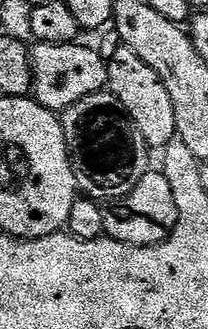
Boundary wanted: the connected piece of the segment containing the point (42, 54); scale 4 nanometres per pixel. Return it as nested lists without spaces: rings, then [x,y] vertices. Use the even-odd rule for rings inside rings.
[[[36,42],[31,47],[32,89],[37,102],[53,112],[68,110],[78,100],[91,94],[99,94],[108,84],[108,63],[105,55],[81,44],[50,44]]]

